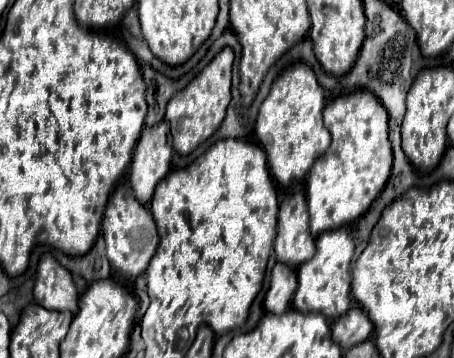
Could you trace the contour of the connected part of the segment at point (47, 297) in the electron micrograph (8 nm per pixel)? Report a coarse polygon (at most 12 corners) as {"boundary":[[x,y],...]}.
{"boundary":[[50,254],[38,264],[34,298],[78,312],[72,274]]}

